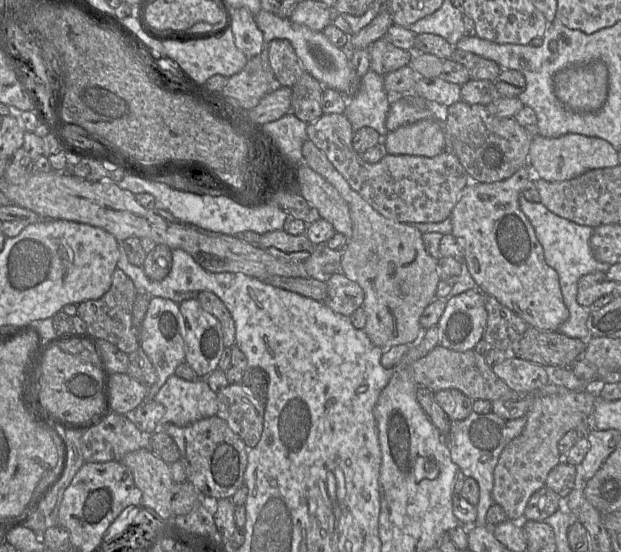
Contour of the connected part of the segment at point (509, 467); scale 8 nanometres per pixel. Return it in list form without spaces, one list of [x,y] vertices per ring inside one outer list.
[[[597,388],[571,391],[566,389],[536,398],[526,413],[526,424],[521,434],[511,440],[499,455],[493,471],[492,499],[500,505],[507,518],[522,521],[530,497],[545,486],[549,472],[562,461],[558,442],[570,430],[576,429],[586,436],[590,426],[590,414],[597,398]]]

